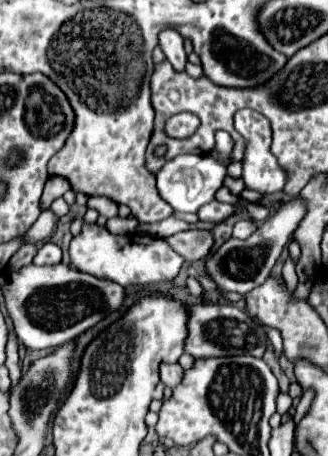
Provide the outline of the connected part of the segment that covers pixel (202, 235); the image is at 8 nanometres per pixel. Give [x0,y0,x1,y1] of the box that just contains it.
[165,228,213,262]

